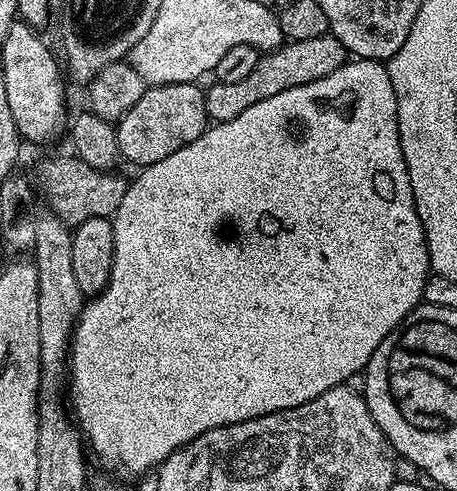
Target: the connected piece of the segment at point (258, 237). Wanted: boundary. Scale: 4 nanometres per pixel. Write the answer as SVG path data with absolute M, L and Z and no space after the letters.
M364 59L346 60L345 65L339 67L339 71L331 71L331 75L327 75L323 79L315 79L315 83L307 83L299 87L291 87L287 91L279 91L279 95L271 95L271 99L263 99L263 103L255 103L252 107L247 107L247 111L241 112L235 119L210 124L205 133L199 135L199 139L195 139L195 143L187 143L187 147L179 147L179 151L175 151L175 155L167 155L167 159L159 159L159 163L146 165L138 173L141 174L129 181L127 191L123 195L123 203L119 203L117 212L111 218L115 231L115 251L113 252L111 275L105 285L105 292L86 300L85 307L81 311L81 318L77 321L76 329L73 330L69 346L67 401L71 406L75 424L82 438L87 442L88 448L90 445L93 448L94 455L109 469L122 469L125 473L144 475L156 470L165 458L171 456L174 451L187 444L188 441L211 431L215 427L243 423L247 419L262 417L280 409L299 407L303 403L323 395L323 391L331 391L337 385L346 384L353 374L364 370L375 355L377 348L389 338L391 331L401 324L404 317L412 309L422 304L425 296L425 280L431 275L429 252L425 246L423 223L419 219L419 211L415 207L415 199L411 191L411 179L407 171L407 163L403 159L403 147L399 139L395 87L391 87L388 68L382 62Z

